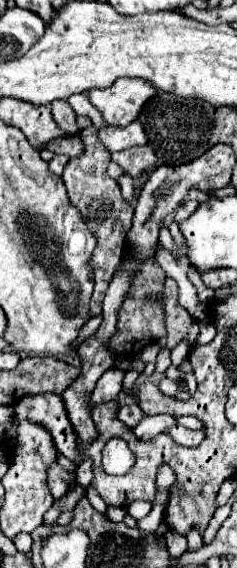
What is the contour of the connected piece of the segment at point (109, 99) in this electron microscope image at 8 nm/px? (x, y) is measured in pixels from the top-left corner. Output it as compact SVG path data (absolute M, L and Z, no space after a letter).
M120 79L112 87L92 89L88 93L88 99L110 125L130 125L136 121L146 101L156 95L158 89L154 85L148 85L148 81Z

